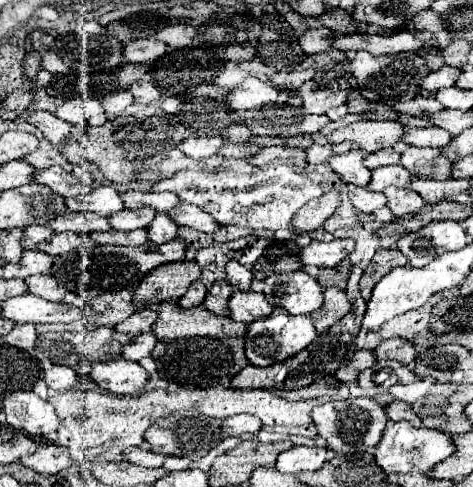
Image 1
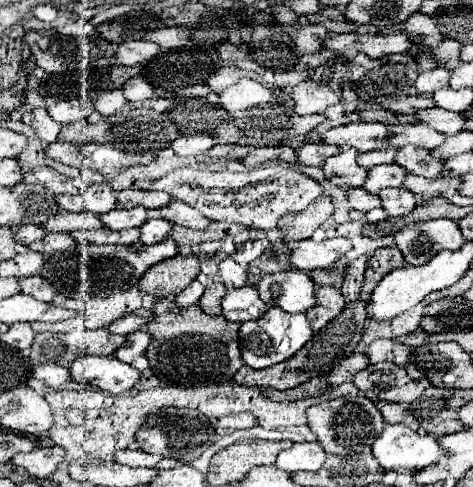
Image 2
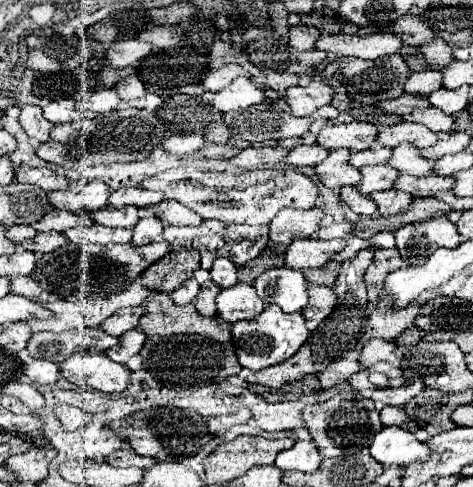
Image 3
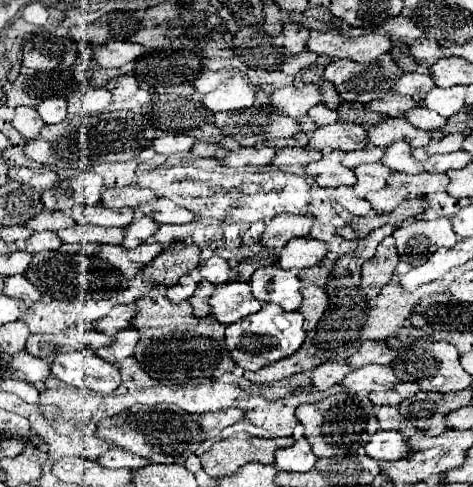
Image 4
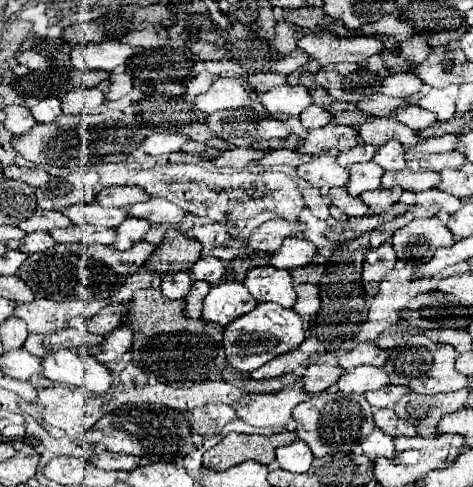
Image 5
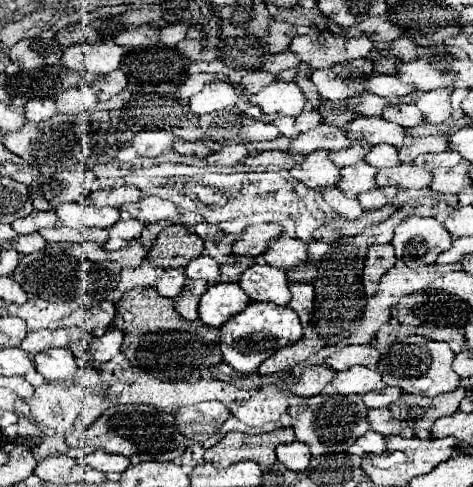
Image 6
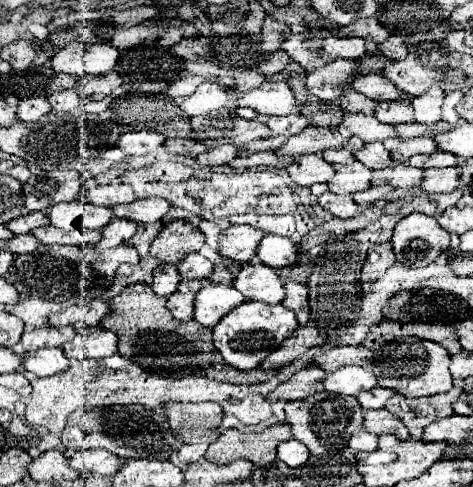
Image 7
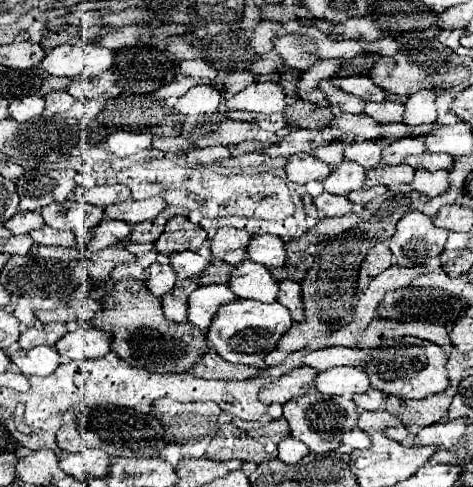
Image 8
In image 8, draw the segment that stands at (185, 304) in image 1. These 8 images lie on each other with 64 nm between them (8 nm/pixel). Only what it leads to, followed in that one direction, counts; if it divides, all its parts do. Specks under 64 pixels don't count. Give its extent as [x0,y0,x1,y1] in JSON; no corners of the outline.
[146,264,176,298]

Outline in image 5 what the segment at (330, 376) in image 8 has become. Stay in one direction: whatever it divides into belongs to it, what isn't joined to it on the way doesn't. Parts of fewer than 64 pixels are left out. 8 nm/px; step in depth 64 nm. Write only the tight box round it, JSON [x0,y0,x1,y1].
[336,366,388,394]

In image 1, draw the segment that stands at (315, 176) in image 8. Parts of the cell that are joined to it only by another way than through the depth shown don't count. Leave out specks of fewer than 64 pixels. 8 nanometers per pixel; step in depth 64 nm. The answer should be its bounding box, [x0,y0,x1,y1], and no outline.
[328,148,370,186]

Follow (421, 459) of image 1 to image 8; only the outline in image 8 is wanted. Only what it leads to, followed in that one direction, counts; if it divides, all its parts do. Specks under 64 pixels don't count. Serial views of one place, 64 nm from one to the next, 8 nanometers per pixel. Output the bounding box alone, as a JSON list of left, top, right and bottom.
[342,428,370,450]

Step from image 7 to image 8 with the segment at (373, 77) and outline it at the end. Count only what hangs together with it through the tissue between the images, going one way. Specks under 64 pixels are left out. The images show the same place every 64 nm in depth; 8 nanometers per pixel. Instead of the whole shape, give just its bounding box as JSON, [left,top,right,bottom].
[338,76,388,102]

